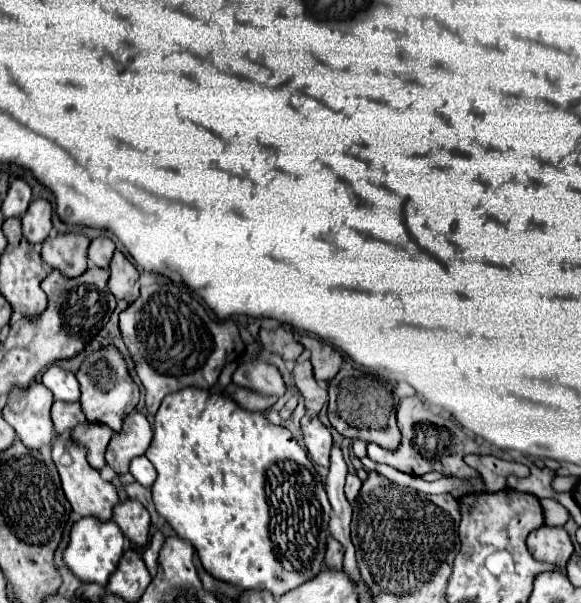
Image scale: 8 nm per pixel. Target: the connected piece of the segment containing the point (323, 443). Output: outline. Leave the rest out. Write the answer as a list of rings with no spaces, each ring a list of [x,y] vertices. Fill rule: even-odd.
[[[304,416],[302,418],[302,432],[304,432],[304,442],[308,452],[312,454],[314,462],[328,468],[330,464],[330,450],[332,450],[332,434],[330,430],[314,416]]]

